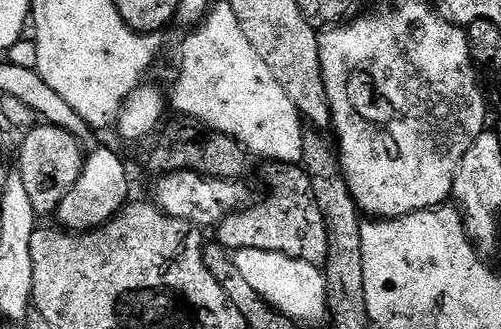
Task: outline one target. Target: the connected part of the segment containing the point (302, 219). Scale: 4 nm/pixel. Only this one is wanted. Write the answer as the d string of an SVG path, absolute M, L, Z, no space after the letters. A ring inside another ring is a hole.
M269 163L264 167L263 177L269 191L266 199L257 207L249 205L223 219L217 225L216 240L231 253L241 249L264 249L321 269L328 259L328 231L308 175L296 164Z

